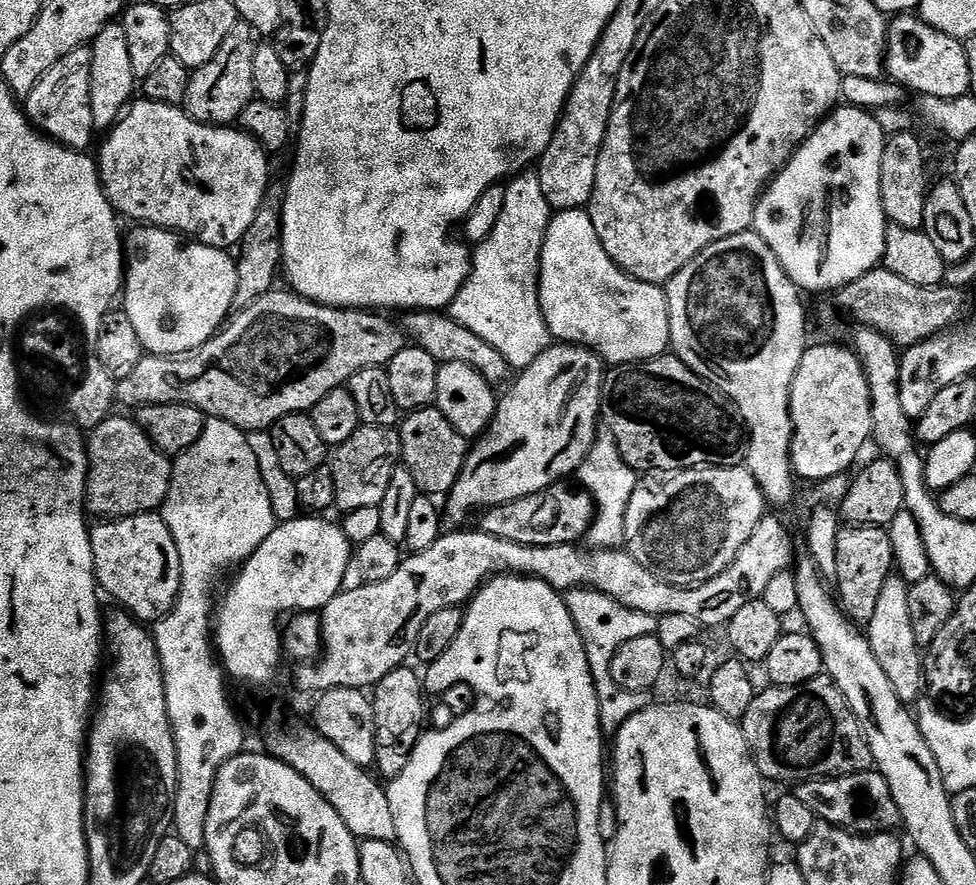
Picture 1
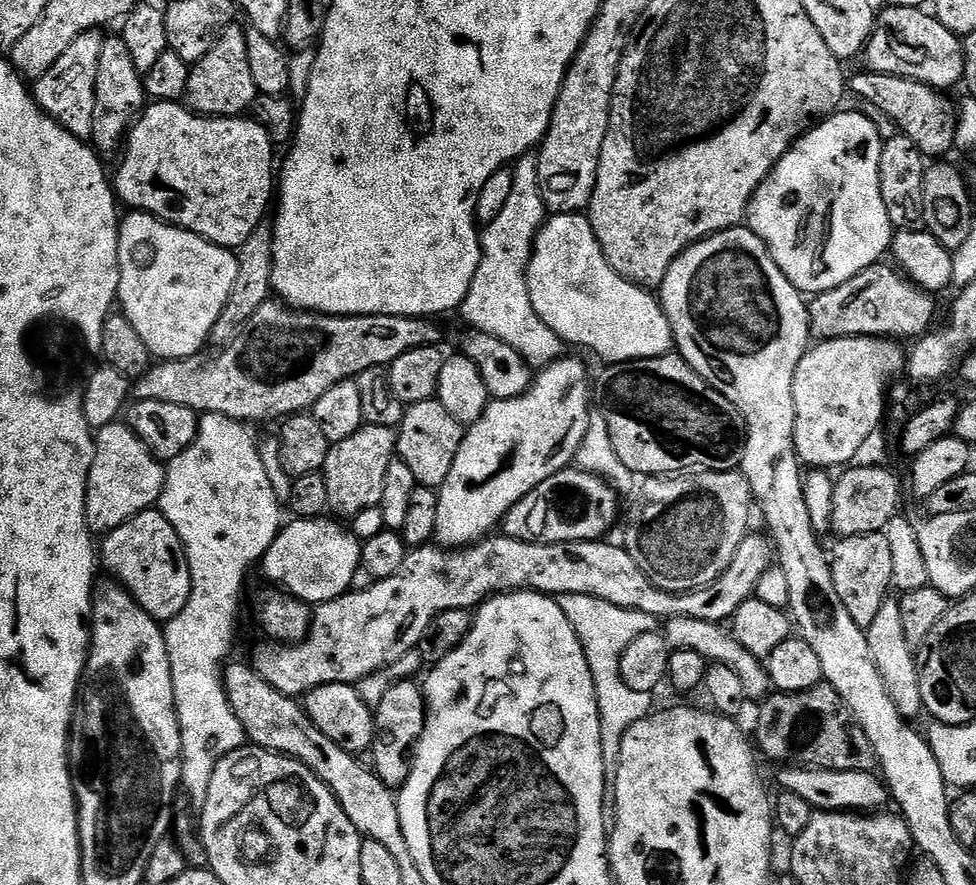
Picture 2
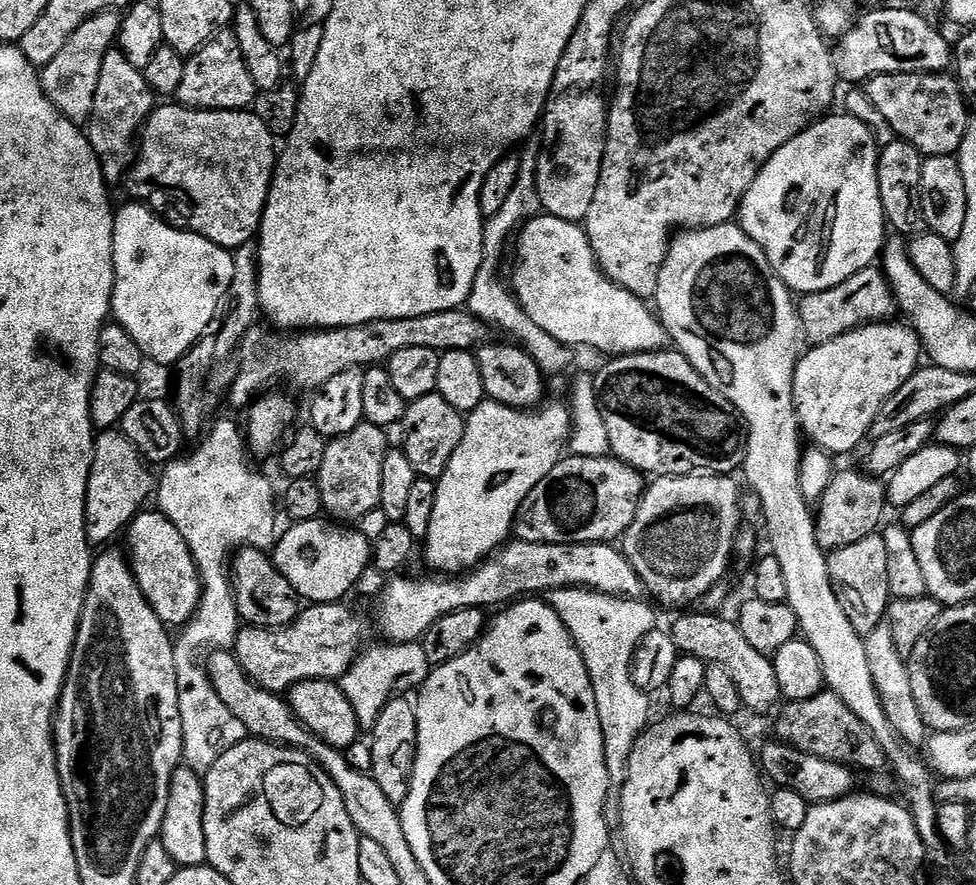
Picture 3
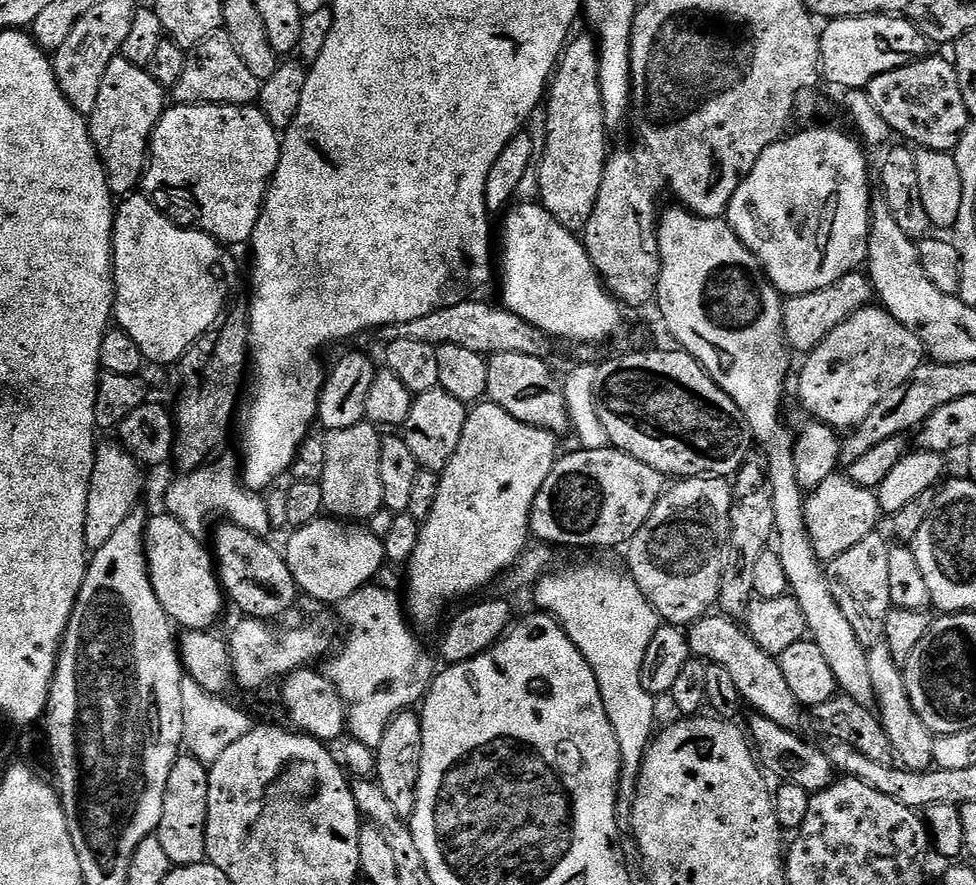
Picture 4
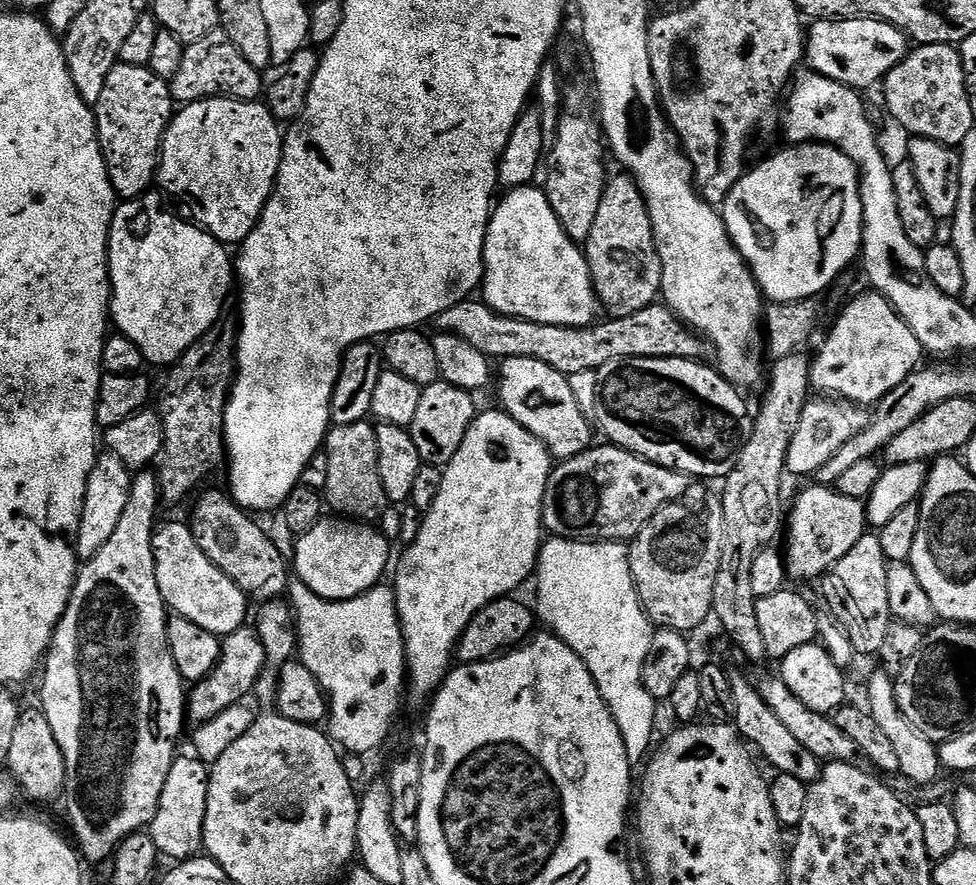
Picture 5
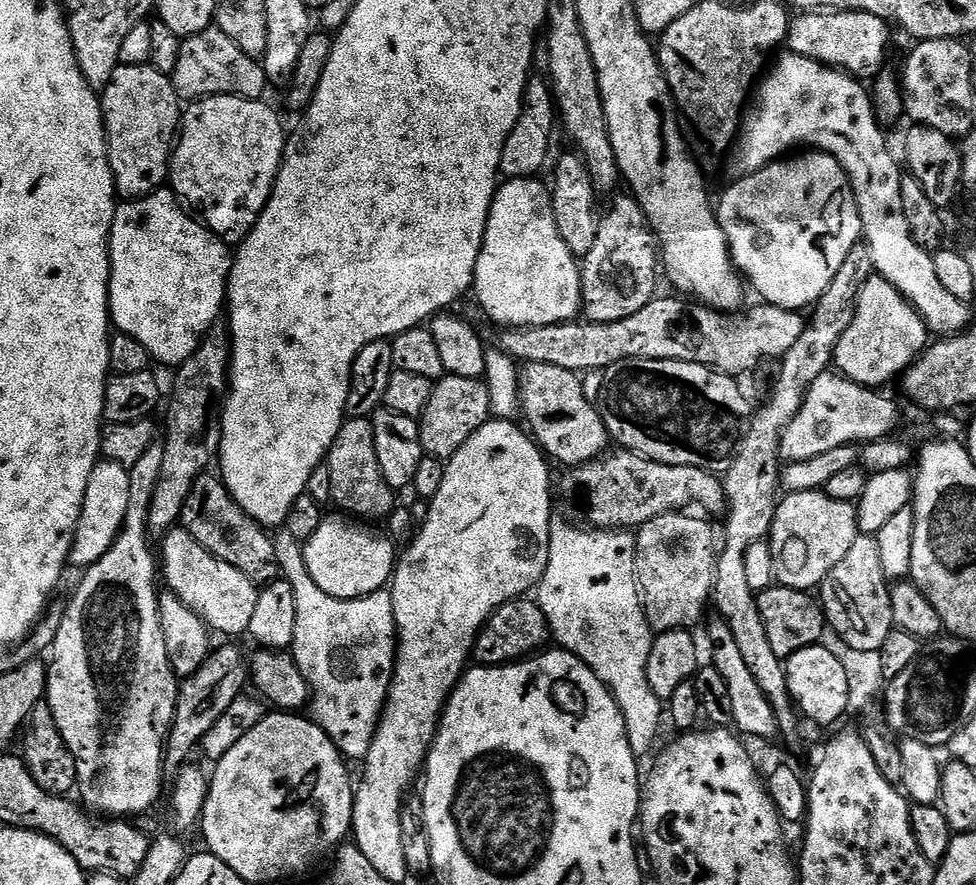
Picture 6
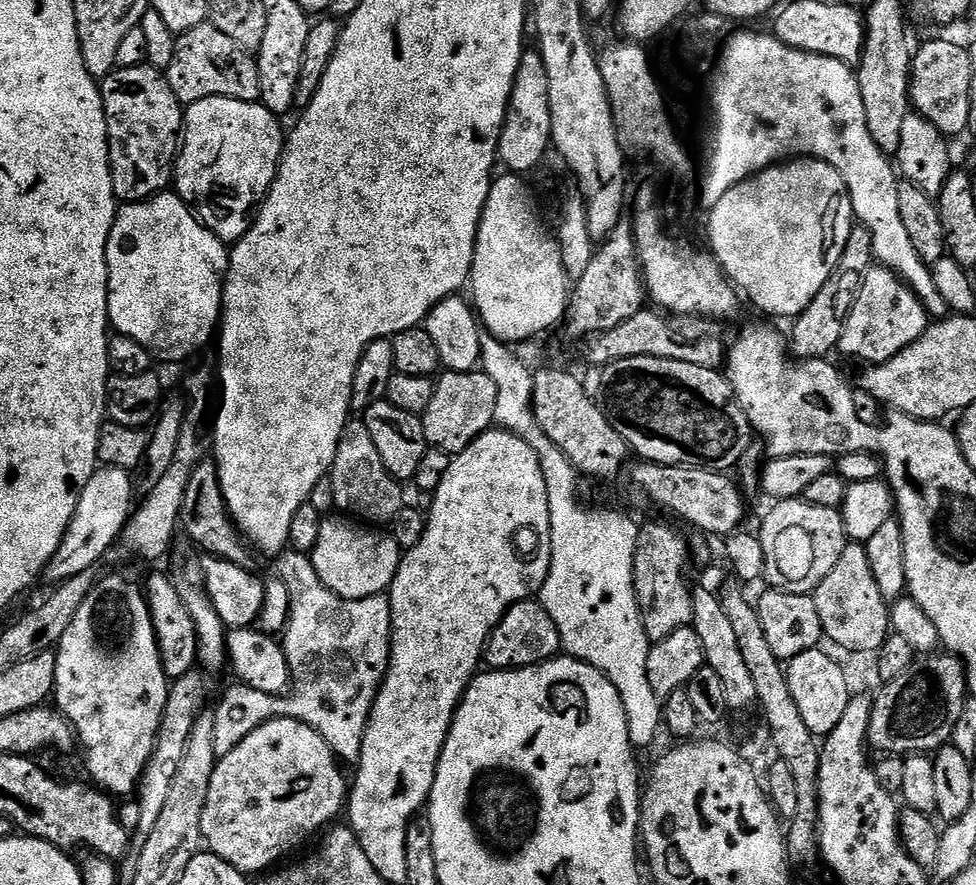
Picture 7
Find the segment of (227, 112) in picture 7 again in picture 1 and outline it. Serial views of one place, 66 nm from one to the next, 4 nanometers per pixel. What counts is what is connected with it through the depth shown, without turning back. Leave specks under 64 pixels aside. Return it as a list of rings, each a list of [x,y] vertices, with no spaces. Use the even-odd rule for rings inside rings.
[[[137,99],[103,140],[98,155],[100,180],[117,213],[136,220],[132,222],[167,228],[211,248],[232,250],[239,245],[254,223],[270,183],[269,153],[254,137],[236,126],[199,124],[183,107],[174,104]]]

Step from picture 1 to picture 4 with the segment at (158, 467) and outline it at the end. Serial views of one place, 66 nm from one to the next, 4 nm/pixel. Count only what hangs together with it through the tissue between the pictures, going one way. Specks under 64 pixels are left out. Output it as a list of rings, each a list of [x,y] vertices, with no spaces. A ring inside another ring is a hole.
[[[118,442],[112,444],[97,443],[94,458],[94,474],[90,478],[90,494],[86,502],[86,526],[84,537],[89,550],[103,546],[118,530],[121,522],[126,522],[130,510],[141,503],[140,495],[144,492],[145,469]]]

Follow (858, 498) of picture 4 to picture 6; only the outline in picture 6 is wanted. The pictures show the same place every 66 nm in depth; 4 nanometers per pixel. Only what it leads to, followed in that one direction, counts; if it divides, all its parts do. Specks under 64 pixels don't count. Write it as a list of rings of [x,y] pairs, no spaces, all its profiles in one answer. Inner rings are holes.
[[[822,490],[787,493],[776,505],[772,531],[766,537],[774,558],[776,584],[806,593],[819,589],[826,574],[850,551],[856,535],[855,503],[838,502]]]

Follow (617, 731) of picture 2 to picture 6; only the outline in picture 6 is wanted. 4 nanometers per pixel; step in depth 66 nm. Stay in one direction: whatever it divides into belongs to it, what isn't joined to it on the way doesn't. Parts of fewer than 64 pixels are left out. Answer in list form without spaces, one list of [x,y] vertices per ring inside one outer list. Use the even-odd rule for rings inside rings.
[[[557,523],[550,534],[550,558],[534,599],[542,614],[546,614],[551,639],[590,666],[610,690],[614,702],[618,702],[618,710],[622,710],[626,722],[626,738],[635,741],[636,736],[643,736],[645,741],[650,741],[665,705],[658,694],[650,690],[650,682],[646,679],[646,661],[650,659],[654,633],[640,605],[640,588],[636,585],[636,537],[628,530],[585,530],[563,523]]]

